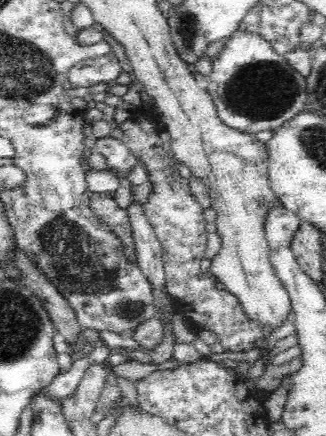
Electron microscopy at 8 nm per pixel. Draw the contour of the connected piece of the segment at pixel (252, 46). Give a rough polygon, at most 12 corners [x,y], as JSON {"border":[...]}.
{"border":[[238,25],[210,58],[207,92],[240,132],[307,110],[307,77]]}

